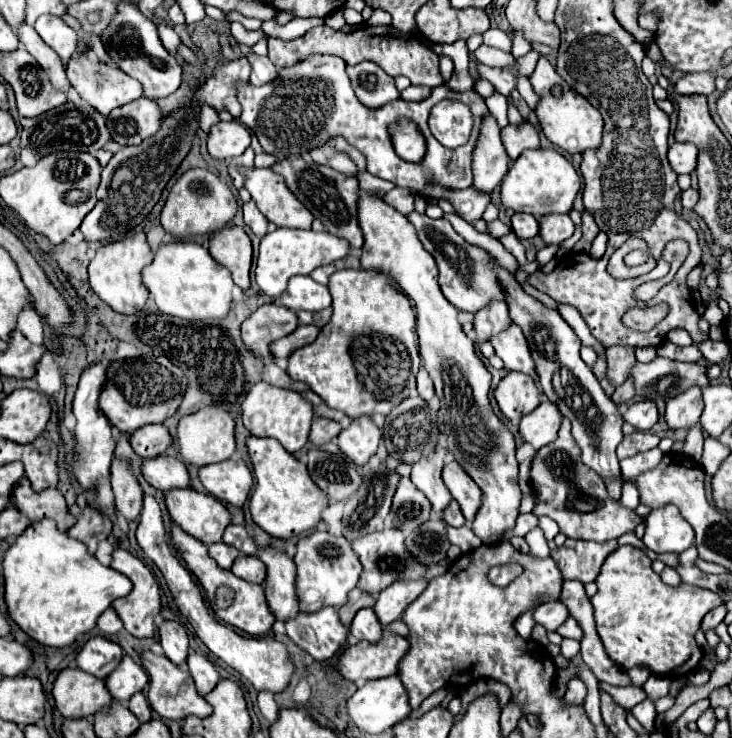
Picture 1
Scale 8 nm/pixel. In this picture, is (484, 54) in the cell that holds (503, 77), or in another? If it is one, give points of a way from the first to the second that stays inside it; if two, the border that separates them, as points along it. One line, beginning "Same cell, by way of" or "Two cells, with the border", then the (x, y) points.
Two cells, with the border (476, 61), (481, 62), (481, 64), (484, 64), (485, 66), (515, 69)

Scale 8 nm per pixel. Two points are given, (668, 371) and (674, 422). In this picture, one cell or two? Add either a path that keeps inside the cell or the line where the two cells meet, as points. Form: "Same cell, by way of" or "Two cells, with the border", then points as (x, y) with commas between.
Two cells, with the border (666, 401), (669, 398), (676, 396), (677, 394), (682, 394), (691, 386), (697, 385), (700, 386), (702, 389)

